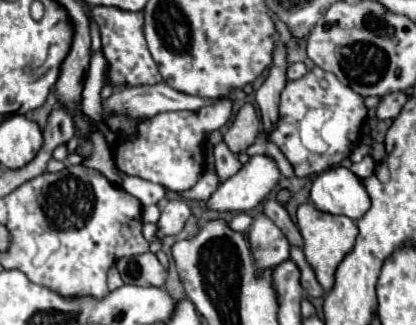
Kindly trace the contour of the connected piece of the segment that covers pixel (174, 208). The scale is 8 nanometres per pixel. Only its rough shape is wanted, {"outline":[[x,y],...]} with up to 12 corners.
{"outline":[[180,199],[168,201],[156,223],[158,239],[178,235],[192,211]]}

